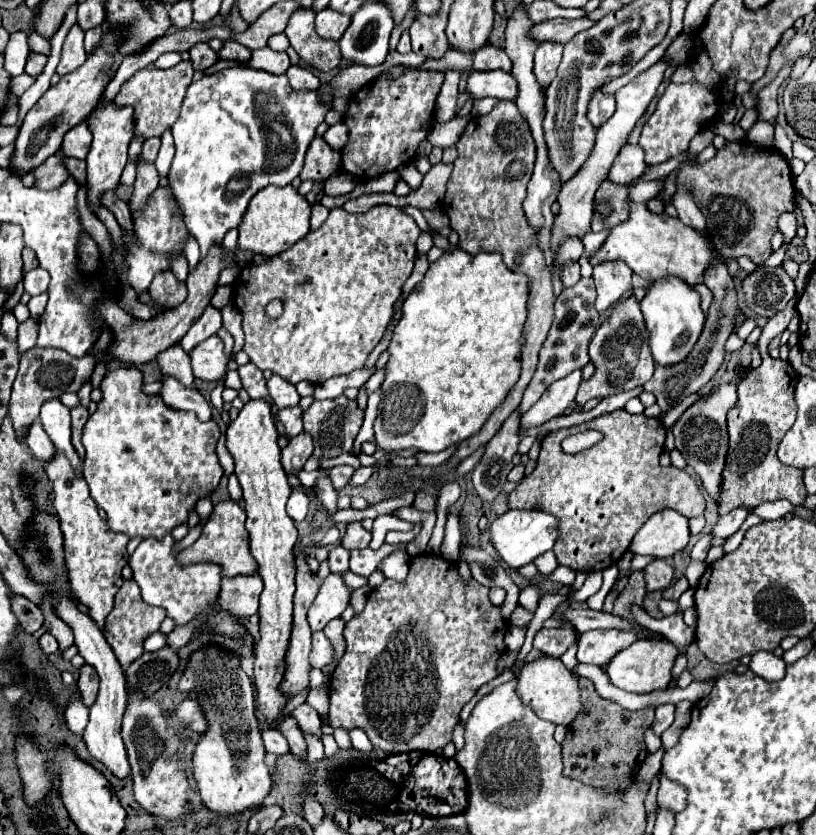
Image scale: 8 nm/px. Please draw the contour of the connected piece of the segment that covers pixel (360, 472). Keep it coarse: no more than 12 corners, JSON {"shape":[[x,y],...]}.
{"shape":[[380,459],[372,467],[360,467],[349,484],[363,485],[374,471],[378,471],[386,459]]}

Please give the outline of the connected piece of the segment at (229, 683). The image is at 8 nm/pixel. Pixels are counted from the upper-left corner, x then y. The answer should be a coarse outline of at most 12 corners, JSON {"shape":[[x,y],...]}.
{"shape":[[192,655],[180,689],[208,731],[194,751],[204,805],[238,815],[272,789],[240,659]]}

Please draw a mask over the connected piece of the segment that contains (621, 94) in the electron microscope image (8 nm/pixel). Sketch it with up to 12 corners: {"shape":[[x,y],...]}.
{"shape":[[668,59],[616,93],[584,169],[558,193],[550,249],[592,231],[592,197],[650,105]]}

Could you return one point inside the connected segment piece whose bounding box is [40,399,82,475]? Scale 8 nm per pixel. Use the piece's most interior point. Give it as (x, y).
(55, 418)

